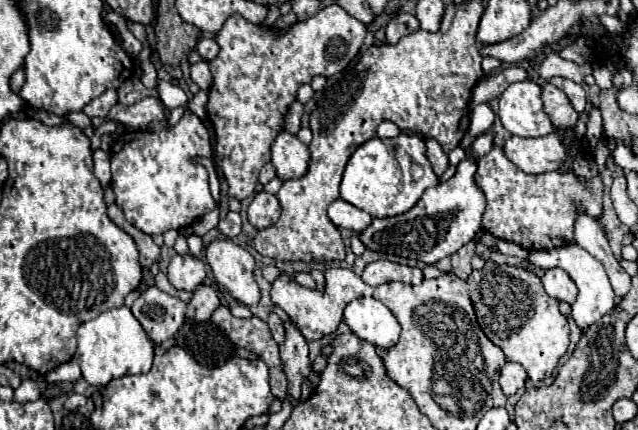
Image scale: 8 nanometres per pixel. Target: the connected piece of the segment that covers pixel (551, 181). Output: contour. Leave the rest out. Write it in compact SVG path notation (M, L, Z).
M493 144L491 152L477 162L475 182L483 188L487 208L483 214L483 230L495 238L515 242L525 250L551 250L571 244L575 212L583 208L589 216L599 218L603 212L603 182L595 160L589 154L579 154L571 170L551 174L525 174Z

